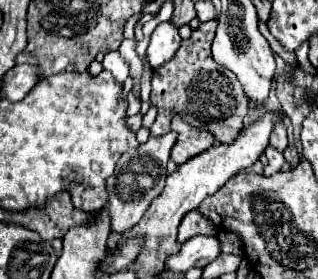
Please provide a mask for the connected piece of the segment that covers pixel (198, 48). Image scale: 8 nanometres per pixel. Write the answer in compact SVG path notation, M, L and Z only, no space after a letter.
M216 21L200 23L198 29L192 31L190 39L182 41L180 49L164 67L154 71L152 77L152 93L150 103L158 107L158 117L152 125L152 135L164 135L170 131L170 121L174 115L184 117L190 125L212 129L218 143L232 143L242 131L242 121L248 111L248 101L236 85L236 79L220 65L214 65L210 55L210 45L216 33Z

